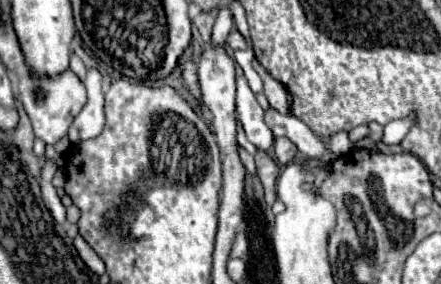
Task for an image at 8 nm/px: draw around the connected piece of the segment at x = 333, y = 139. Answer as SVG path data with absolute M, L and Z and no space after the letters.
M345 131L335 132L333 136L329 136L329 140L325 140L325 146L333 156L347 154L353 148L353 144L351 144L351 140Z

